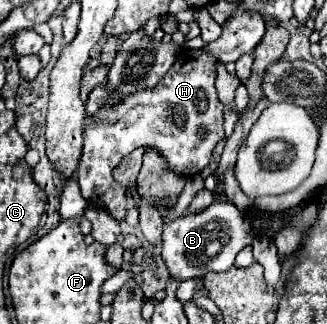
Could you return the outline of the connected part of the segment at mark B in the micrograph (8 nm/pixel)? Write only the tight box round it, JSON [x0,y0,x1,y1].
[163,200,253,280]

